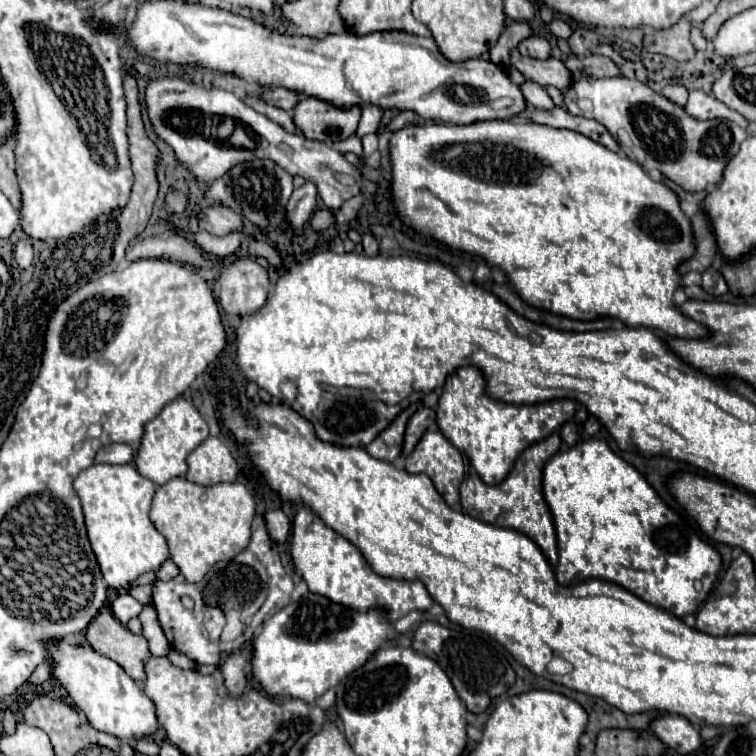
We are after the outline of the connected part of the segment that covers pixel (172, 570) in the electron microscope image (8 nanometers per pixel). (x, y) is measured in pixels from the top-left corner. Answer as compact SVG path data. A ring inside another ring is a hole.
M167 560L167 562L157 570L157 580L171 580L171 578L175 578L177 574L179 574L179 570L177 570L175 562L173 562L173 560Z

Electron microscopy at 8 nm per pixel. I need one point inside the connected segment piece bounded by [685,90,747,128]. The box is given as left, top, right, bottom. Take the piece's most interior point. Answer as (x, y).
(703, 106)

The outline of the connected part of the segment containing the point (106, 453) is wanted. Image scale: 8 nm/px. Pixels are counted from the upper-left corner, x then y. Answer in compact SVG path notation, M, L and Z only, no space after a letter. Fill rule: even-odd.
M111 444L103 448L97 454L97 462L107 462L107 464L131 464L133 462L133 448L129 444Z

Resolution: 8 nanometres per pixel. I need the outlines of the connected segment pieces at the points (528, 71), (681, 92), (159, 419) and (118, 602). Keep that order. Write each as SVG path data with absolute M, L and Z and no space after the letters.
M511 50L509 62L513 68L517 68L527 80L535 80L541 86L557 86L559 90L565 90L571 84L571 72L563 66L561 60L549 58L549 60L535 60L521 56L519 50Z
M675 84L675 86L665 86L661 94L663 94L665 98L669 98L671 102L679 104L679 106L685 106L685 102L687 102L687 88L685 88L685 86L679 86L679 84Z
M175 398L173 402L163 406L163 410L151 422L147 422L139 452L135 456L137 470L141 472L141 476L149 478L155 484L165 484L167 480L171 480L175 476L185 476L185 472L187 472L185 458L207 436L209 436L207 422L201 418L197 408L185 398Z
M119 594L113 600L111 608L113 608L113 614L119 618L119 622L123 622L123 624L127 624L131 618L139 616L143 610L143 606L131 594Z

